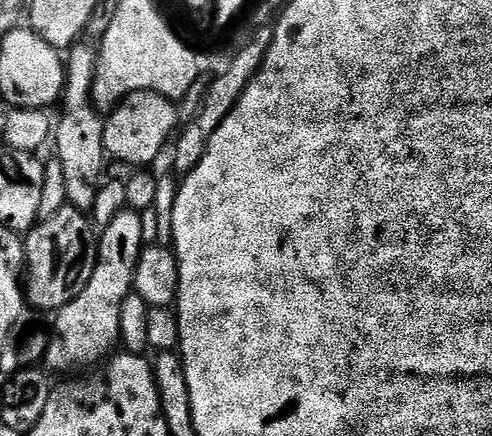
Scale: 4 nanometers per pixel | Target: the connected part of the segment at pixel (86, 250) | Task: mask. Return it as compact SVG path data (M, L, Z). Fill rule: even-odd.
M62 206L51 217L40 219L25 236L25 300L43 312L58 313L93 278L99 257L97 232L86 211Z

